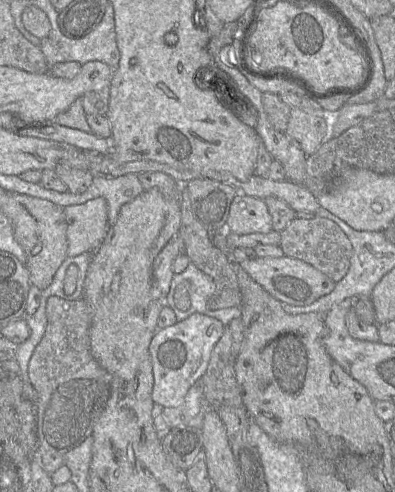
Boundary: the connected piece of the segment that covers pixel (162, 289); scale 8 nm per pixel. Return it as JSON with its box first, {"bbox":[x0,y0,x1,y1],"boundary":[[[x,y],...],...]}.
{"bbox":[152,234,184,299],"boundary":[[[177,234],[163,247],[153,262],[152,295],[156,299],[164,299],[169,292],[174,275],[172,264],[176,257],[184,252],[184,241]]]}

